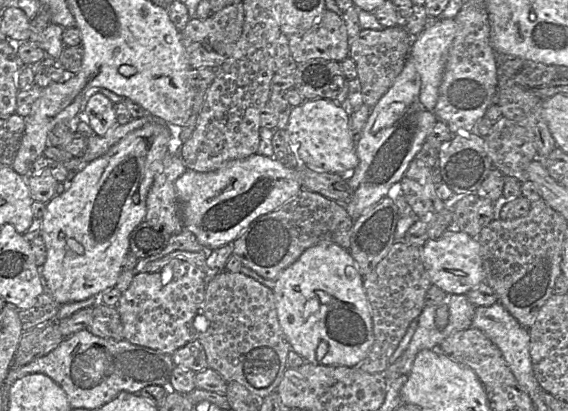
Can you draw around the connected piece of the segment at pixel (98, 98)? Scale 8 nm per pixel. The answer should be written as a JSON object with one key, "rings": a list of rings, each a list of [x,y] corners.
{"rings":[[[95,92],[86,100],[79,119],[88,123],[96,135],[104,136],[118,125],[113,105],[105,95]]]}

